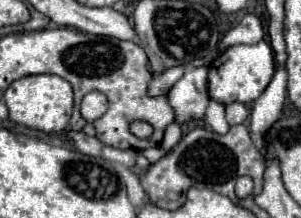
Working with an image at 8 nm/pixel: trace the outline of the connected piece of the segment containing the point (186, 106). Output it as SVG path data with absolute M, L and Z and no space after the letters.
M207 66L185 70L185 74L167 92L167 100L175 112L177 124L185 124L189 120L201 120L209 104Z

